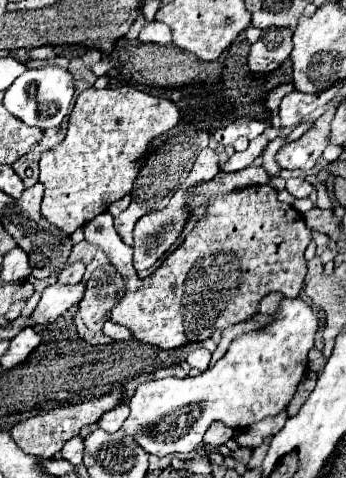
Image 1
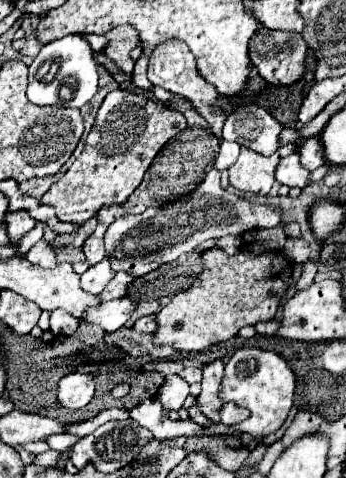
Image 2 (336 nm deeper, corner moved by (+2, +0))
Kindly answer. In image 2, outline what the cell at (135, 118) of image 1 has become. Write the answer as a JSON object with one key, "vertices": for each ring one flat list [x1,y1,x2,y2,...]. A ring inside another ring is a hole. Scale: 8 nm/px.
{"vertices":[[111,90,85,140,81,156,71,168,43,194,41,204,53,206,61,222,85,224,101,206,123,204,141,184,145,170,163,148,163,144,187,128,185,116,167,104,157,104,143,94]]}

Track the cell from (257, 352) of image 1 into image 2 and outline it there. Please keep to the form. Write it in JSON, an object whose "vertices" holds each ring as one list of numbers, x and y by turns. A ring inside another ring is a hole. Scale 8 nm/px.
{"vertices":[[241,348,225,364,225,374,221,380,219,398,223,402,235,402,247,408,251,414,243,422,243,432,261,440,277,432,289,416,295,394,295,374,287,362,273,351,261,348]]}

